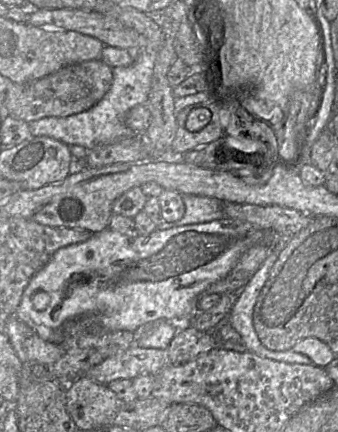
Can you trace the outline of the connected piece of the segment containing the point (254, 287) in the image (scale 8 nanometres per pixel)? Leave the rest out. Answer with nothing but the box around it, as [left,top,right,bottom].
[229,248,313,365]

